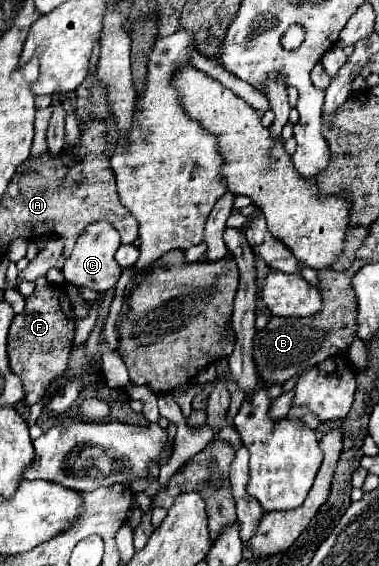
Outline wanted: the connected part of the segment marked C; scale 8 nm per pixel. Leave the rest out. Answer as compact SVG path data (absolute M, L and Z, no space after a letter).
M103 221L95 223L95 225L89 225L81 233L81 237L79 237L79 241L77 241L71 257L65 259L65 265L63 265L63 277L65 277L65 281L71 283L71 285L75 285L75 287L87 287L87 289L97 291L97 293L113 289L117 285L119 277L121 277L121 271L123 271L117 265L117 261L113 259L113 255L119 249L119 245L121 245L119 233L113 229L113 225L103 223Z

